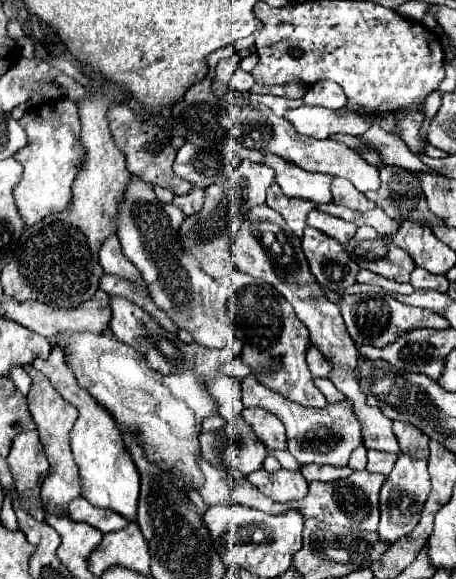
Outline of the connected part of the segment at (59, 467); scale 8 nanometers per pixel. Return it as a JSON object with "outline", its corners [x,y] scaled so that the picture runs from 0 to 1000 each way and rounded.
{"outline":[[[68,629],[50,632],[55,642],[68,649],[68,674],[59,680],[59,694],[64,694],[64,712],[81,732],[86,743],[86,756],[90,767],[99,770],[99,784],[107,794],[107,822],[99,826],[99,843],[112,843],[112,864],[116,870],[151,870],[156,864],[178,857],[178,829],[173,829],[173,808],[160,794],[156,784],[156,760],[151,760],[151,746],[173,718],[169,705],[151,694],[143,694],[121,670],[107,663],[107,656],[99,656],[99,649],[90,642],[81,642]]]}

